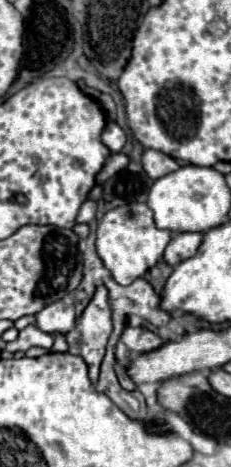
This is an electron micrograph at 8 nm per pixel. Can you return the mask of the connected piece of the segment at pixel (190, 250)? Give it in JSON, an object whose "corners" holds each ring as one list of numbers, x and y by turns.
{"corners":[[181,232,181,234,175,234,173,240,169,242,163,258,165,258,165,262,177,266,179,262,191,258,201,242,203,242,203,234,201,232]]}

